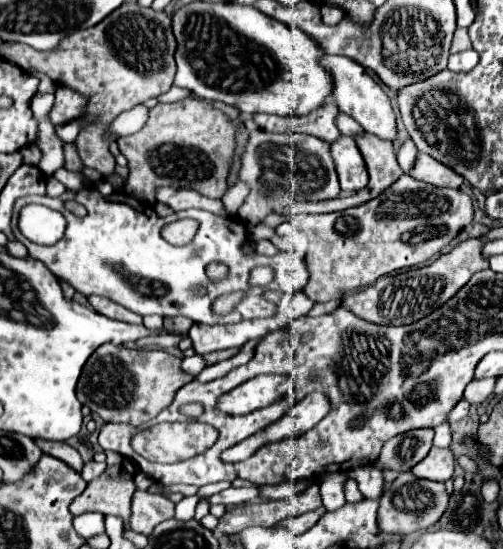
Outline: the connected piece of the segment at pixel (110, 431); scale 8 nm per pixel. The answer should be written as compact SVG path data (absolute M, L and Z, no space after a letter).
M104 423L100 429L98 441L104 451L110 449L136 461L136 451L130 447L130 441L134 435L136 435L136 427L128 423Z

